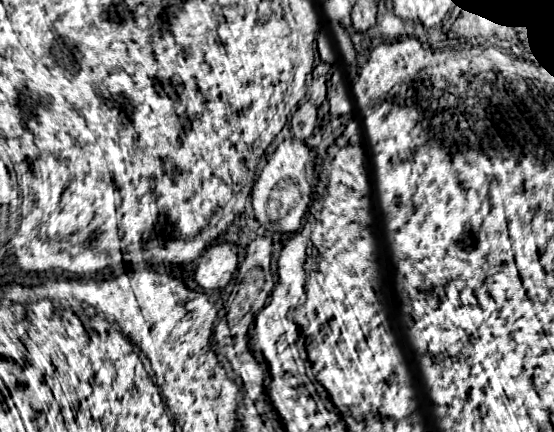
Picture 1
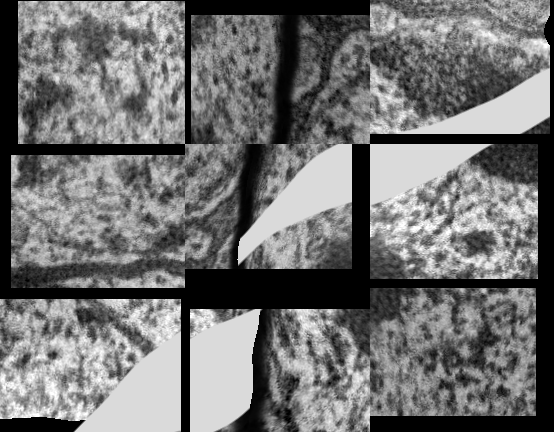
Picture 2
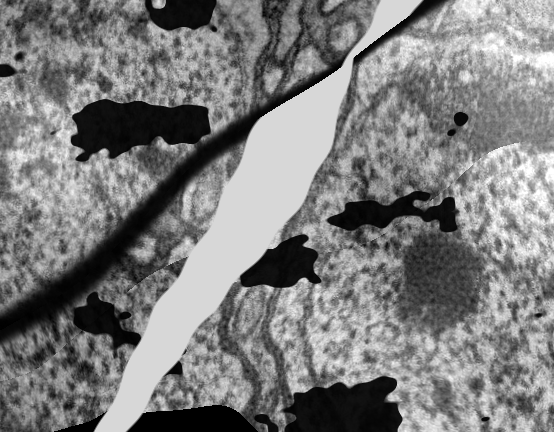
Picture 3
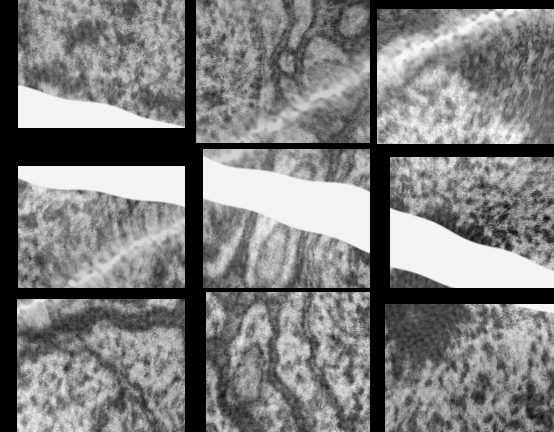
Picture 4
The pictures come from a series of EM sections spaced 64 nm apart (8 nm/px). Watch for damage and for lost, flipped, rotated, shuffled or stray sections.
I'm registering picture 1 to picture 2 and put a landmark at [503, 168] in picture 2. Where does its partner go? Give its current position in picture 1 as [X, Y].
[504, 145]

